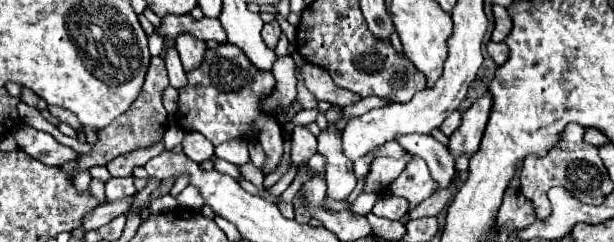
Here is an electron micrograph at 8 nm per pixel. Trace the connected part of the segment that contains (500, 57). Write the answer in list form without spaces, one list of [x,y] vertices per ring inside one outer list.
[[[490,41],[490,43],[486,45],[486,51],[488,51],[488,55],[496,61],[496,65],[506,63],[508,57],[510,57],[510,49],[508,49],[506,43],[494,43],[494,41]]]

